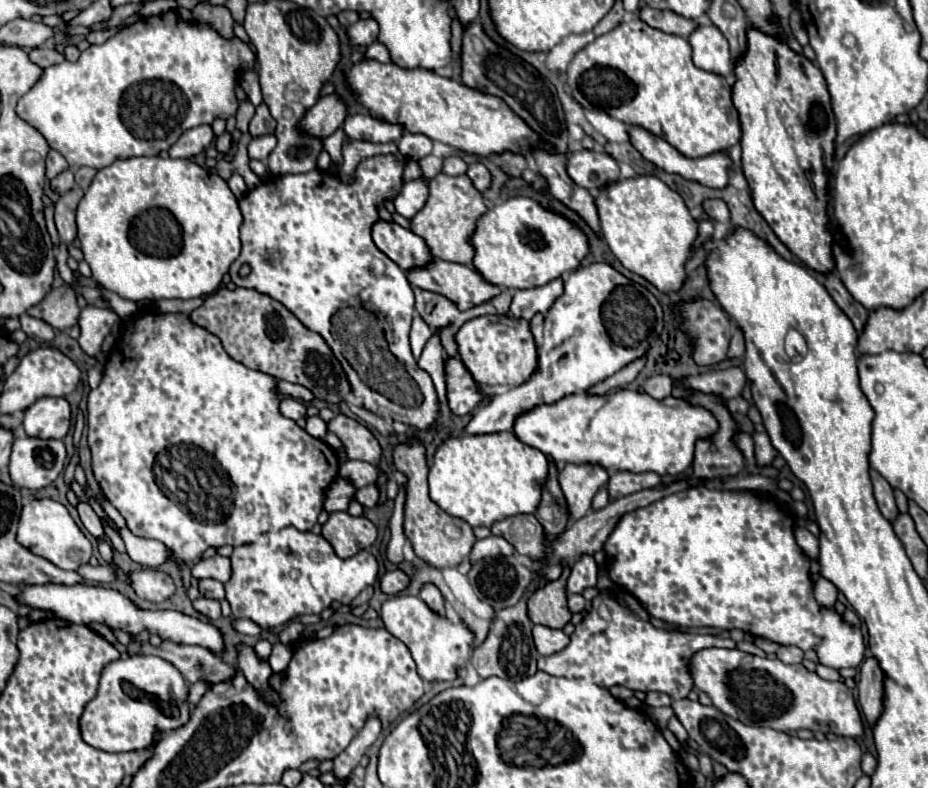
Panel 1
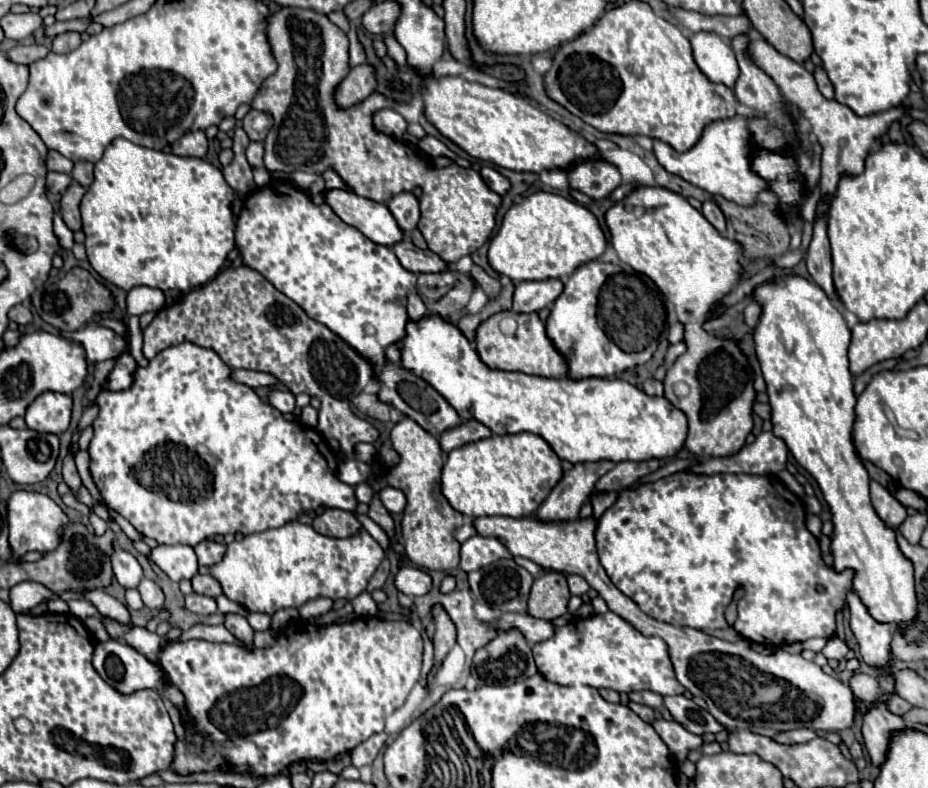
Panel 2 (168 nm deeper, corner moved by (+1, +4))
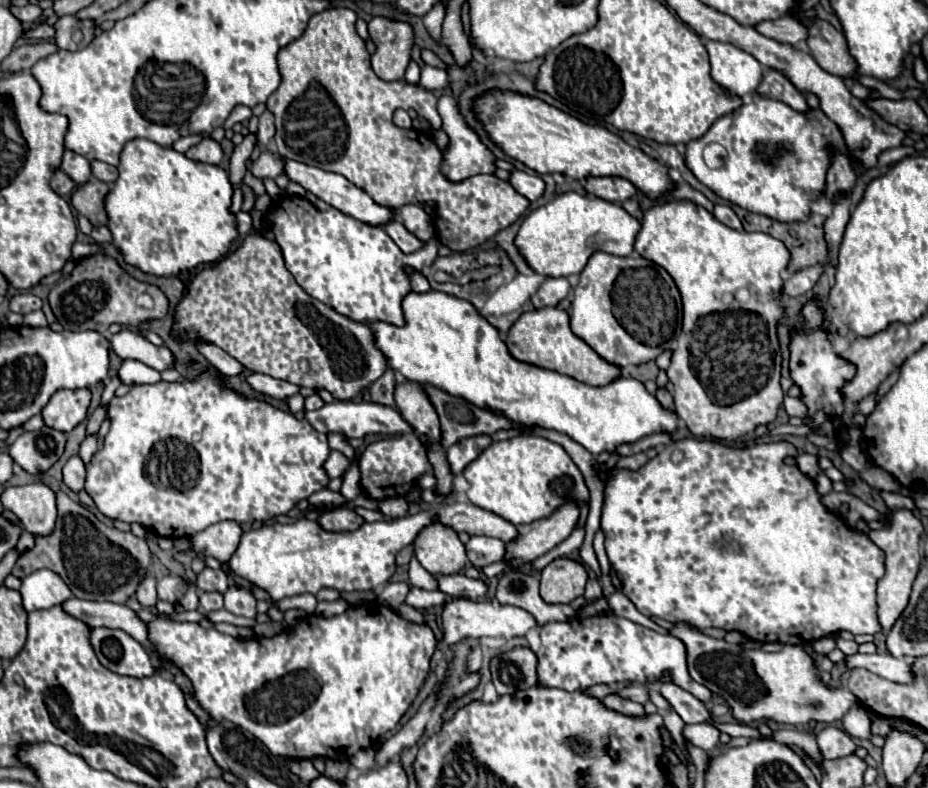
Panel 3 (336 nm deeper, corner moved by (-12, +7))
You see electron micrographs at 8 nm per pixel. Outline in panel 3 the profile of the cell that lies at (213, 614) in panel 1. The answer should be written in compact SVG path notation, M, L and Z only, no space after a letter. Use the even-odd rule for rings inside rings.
M202 592L200 594L200 606L204 608L204 612L220 610L224 606L224 596L220 592Z

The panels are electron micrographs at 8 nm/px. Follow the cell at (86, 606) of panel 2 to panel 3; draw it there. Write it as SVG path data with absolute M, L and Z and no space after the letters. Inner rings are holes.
M38 570L26 576L22 580L20 594L24 600L26 612L52 608L72 598L72 592L66 586L66 582L56 572L50 572L50 570Z

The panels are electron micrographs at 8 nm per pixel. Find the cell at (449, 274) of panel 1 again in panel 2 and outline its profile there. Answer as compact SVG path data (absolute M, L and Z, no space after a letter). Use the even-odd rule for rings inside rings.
M409 239L395 243L391 249L395 251L401 265L413 273L439 273L439 271L447 269L447 265L441 261L439 255L435 255L429 249L423 251L419 247L415 247Z

